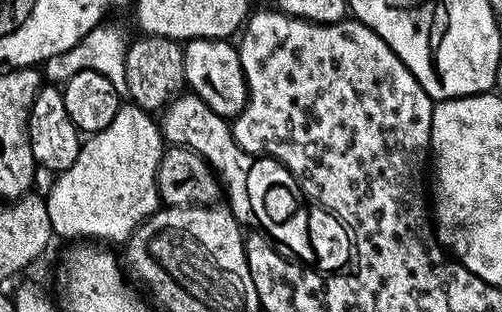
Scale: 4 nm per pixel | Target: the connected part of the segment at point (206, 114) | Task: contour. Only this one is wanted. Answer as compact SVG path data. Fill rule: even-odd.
M180 92L172 102L163 107L158 124L163 131L164 143L189 148L210 164L211 171L219 179L225 195L225 205L233 212L239 225L244 228L257 227L257 220L253 217L253 204L249 200L249 187L245 185L249 180L249 168L253 158L245 152L245 148L237 144L231 131L231 122L213 112L213 108L209 108L209 104L205 104L205 100L195 94Z

